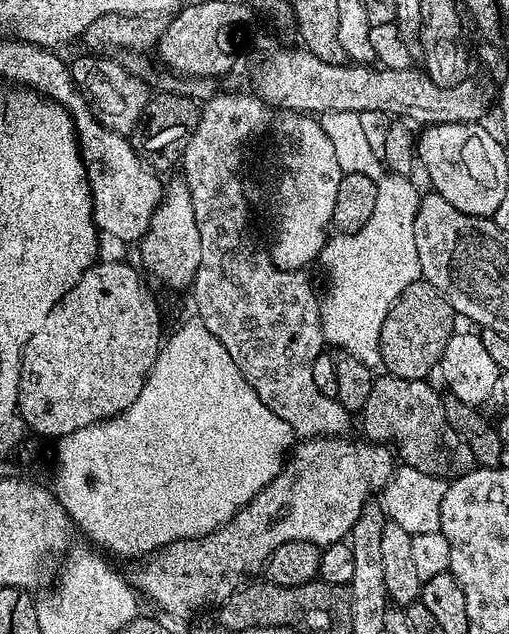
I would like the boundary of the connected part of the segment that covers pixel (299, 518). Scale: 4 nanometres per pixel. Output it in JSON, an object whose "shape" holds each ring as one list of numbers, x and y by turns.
{"shape":[[325,436,297,441,278,476,274,476,274,480,270,480,270,484,266,484,266,488,251,498,225,526,219,526,204,538,172,542,163,550,145,557,144,570,137,572,136,582,134,578,135,589,143,597,145,594,153,598,166,613,176,618,188,618,203,606,219,607,237,590,249,585,259,575,256,573,267,567,274,548,282,548,282,544,290,544,290,540,309,542,321,548,345,541,358,516,369,505,372,490,383,491,394,471,394,454,387,445,367,440,351,442,350,439,348,436]]}

